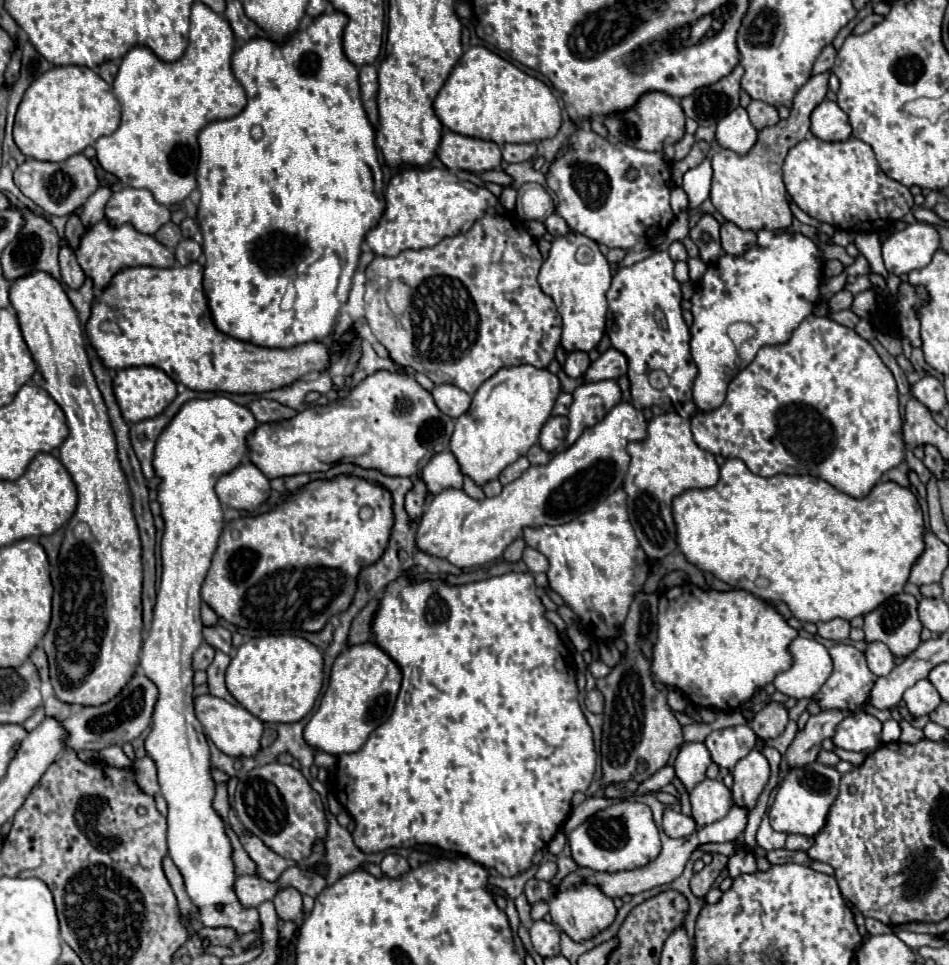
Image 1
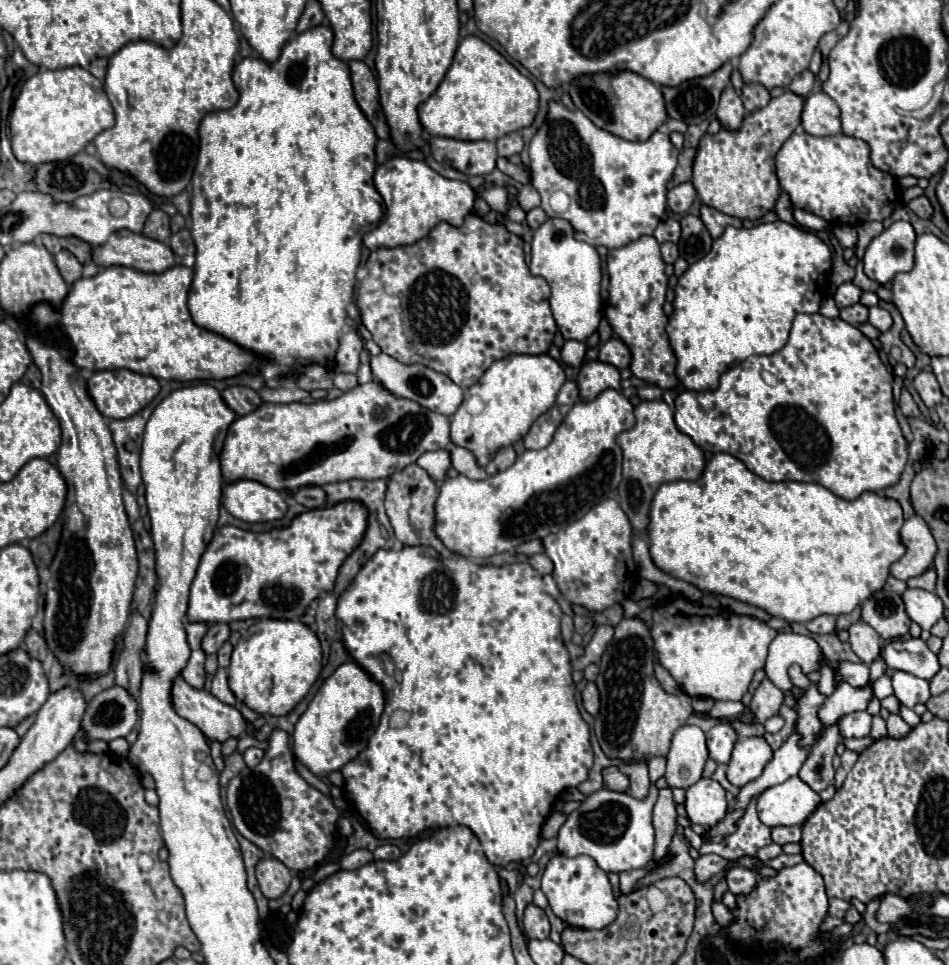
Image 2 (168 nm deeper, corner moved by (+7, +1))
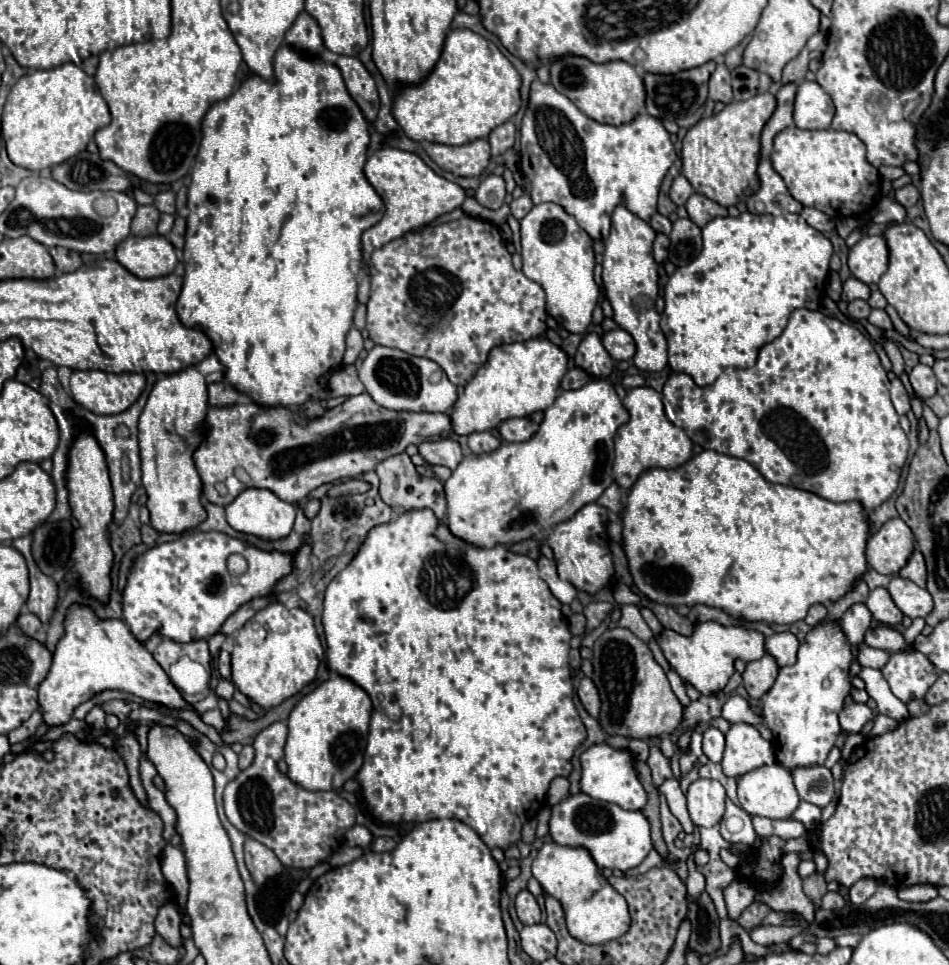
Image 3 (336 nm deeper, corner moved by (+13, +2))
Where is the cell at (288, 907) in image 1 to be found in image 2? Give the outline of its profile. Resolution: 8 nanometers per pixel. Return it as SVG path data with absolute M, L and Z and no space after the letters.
M266 857L262 861L258 861L256 865L256 879L258 879L258 885L260 885L260 891L264 893L266 899L278 899L286 893L288 885L290 885L290 869L274 859L274 857Z

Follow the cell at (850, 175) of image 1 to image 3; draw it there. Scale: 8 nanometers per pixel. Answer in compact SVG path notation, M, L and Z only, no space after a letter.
M788 126L774 138L770 160L794 200L802 206L816 208L834 220L860 218L868 214L880 198L882 178L878 170L868 164L864 142L856 134Z

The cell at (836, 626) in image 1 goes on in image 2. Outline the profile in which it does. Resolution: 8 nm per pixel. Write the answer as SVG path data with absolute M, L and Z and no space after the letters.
M818 615L816 619L806 623L810 633L834 633L836 629L836 617L834 615Z

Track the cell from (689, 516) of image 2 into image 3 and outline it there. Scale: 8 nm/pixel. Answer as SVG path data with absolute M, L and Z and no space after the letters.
M704 450L702 454L696 454L692 460L682 464L680 468L674 470L664 470L664 468L654 468L644 472L636 484L632 486L628 494L628 504L626 512L622 514L624 520L624 550L626 558L630 564L630 572L634 578L636 588L648 596L650 600L658 604L668 604L668 606L678 606L678 604L706 604L714 608L726 610L730 616L742 616L748 622L768 622L768 624L794 624L798 620L804 620L806 612L814 604L826 604L826 602L836 602L842 596L846 596L856 582L864 578L864 572L868 568L866 562L866 542L872 536L872 524L868 522L868 516L862 508L860 502L844 502L836 504L830 500L820 498L818 494L812 494L802 488L794 486L782 486L782 484L772 484L762 478L762 474L752 468L746 460L734 458L728 454L718 454L714 450Z

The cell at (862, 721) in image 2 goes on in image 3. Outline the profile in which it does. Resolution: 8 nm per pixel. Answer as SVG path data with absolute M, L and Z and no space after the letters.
M852 702L850 706L846 706L840 714L840 726L844 732L852 734L852 732L862 732L862 728L866 726L866 722L874 716L874 712L866 706L866 704L858 704Z

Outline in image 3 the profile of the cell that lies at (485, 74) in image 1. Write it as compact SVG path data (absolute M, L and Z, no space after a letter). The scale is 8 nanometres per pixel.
M460 28L460 30L450 30L444 42L442 56L434 70L426 76L426 80L418 86L402 86L396 96L394 96L394 118L402 126L404 134L416 142L428 140L428 142L440 142L440 144L468 144L478 138L488 138L490 130L498 128L500 124L508 122L522 104L520 98L520 74L516 68L508 62L508 58L498 50L498 46L480 34Z

